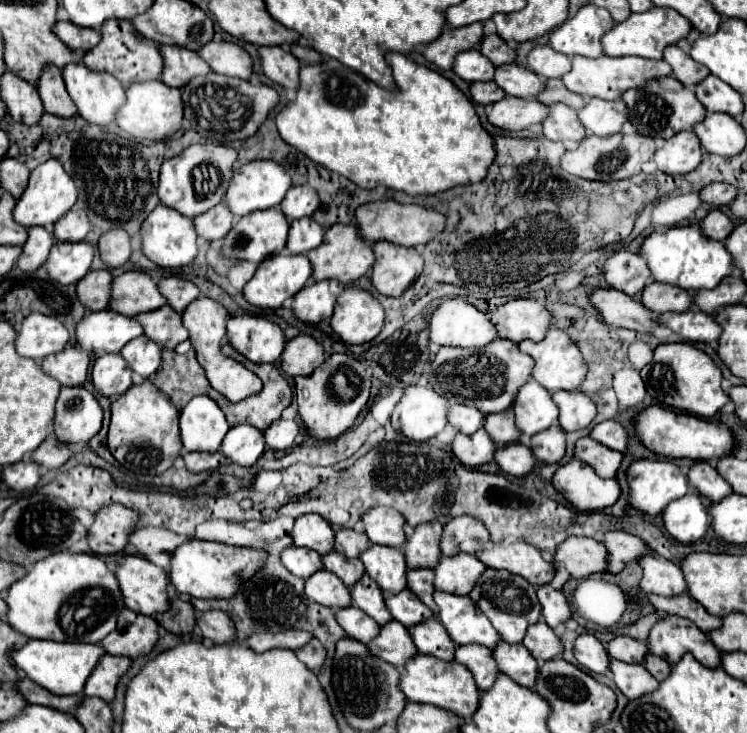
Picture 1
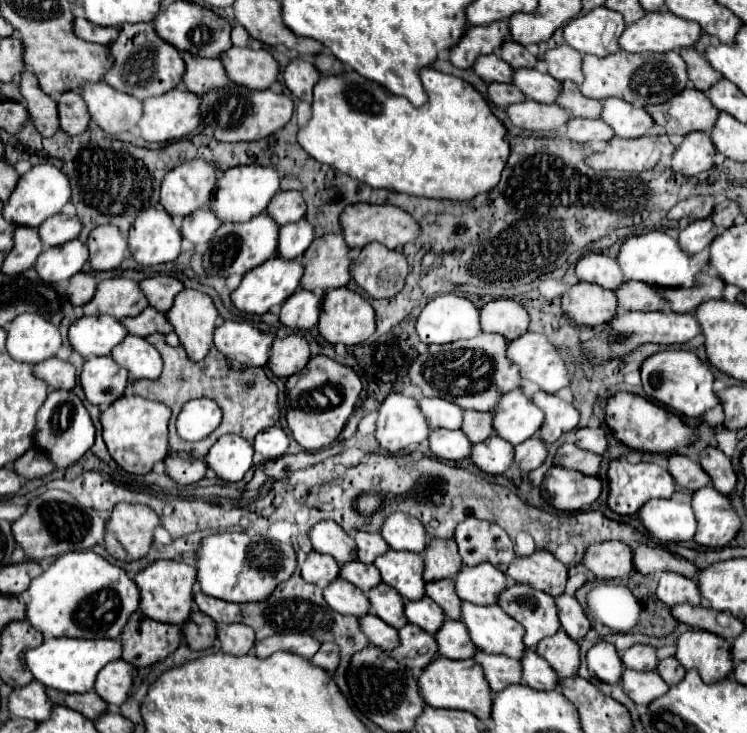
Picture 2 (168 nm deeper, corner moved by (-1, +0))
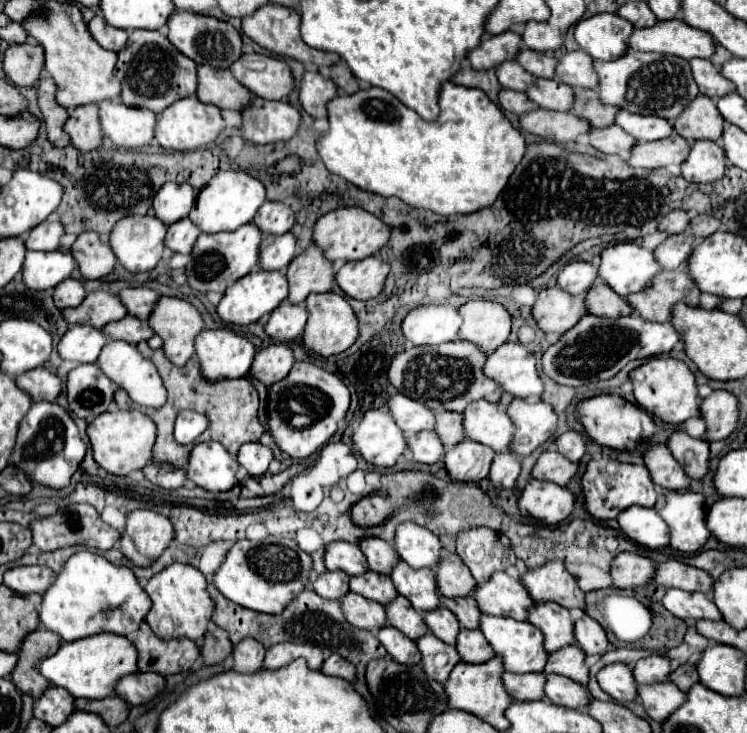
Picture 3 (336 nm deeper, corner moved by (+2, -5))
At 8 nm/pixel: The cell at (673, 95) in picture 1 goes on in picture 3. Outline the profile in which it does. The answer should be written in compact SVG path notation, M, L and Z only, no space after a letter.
M699 95L673 123L675 131L689 139L689 141L697 141L697 139L711 139L717 141L723 133L723 123L725 119L721 119L721 113L717 111L717 105L713 103L713 99Z

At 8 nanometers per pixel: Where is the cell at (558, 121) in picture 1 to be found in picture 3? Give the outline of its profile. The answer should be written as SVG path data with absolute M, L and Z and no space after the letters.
M611 125L605 129L591 129L589 131L589 143L599 149L601 153L617 153L625 155L633 149L635 139L625 133L619 125Z

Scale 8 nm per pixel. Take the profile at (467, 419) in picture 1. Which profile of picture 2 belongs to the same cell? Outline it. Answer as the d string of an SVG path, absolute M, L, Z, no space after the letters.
M422 398L420 406L432 428L448 428L458 430L462 426L464 410L442 398Z

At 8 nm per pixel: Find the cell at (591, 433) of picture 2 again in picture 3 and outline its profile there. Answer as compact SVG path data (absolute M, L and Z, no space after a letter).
M565 431L563 435L555 437L555 447L561 455L565 455L569 461L577 463L585 455L585 443L583 437L575 431Z

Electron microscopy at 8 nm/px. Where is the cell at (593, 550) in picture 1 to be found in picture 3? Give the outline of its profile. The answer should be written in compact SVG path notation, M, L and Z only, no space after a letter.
M619 553L611 563L613 585L619 589L645 587L653 581L655 563L649 557L641 557L635 553Z

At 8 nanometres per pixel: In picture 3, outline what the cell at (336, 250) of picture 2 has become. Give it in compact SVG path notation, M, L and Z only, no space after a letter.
M315 245L301 251L289 263L285 275L289 281L289 303L303 303L309 293L327 293L335 279L331 261L327 261Z

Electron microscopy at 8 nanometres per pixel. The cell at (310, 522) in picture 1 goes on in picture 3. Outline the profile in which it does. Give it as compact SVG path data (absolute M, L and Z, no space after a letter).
M335 541L335 543L327 545L325 565L329 571L345 571L351 577L363 575L365 571L369 571L367 559L361 553L361 549L353 543L345 543L345 541Z

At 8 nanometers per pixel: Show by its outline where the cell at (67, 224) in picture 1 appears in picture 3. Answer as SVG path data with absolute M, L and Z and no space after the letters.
M59 221L41 223L41 227L33 227L25 237L25 247L29 251L55 251L59 249L59 239L63 235L63 227Z

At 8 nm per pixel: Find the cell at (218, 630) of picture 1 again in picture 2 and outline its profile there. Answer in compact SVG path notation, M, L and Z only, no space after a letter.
M242 622L226 624L218 628L218 640L222 642L222 652L244 656L254 646L254 630L250 626L244 626Z

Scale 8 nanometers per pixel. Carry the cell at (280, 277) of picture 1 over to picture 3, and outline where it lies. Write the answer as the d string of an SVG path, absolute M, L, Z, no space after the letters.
M251 271L245 279L239 279L225 291L223 299L217 305L217 315L229 325L249 325L259 321L263 315L271 313L287 297L287 279L283 271Z

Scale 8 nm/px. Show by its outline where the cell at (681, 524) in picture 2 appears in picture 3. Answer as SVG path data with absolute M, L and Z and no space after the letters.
M629 507L621 511L621 517L617 517L617 523L621 525L621 531L635 543L659 549L669 545L669 527L665 527L665 521L657 515L657 509L643 509L643 507Z

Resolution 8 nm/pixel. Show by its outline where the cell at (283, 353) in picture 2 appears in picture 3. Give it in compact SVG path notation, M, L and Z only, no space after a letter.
M275 343L257 351L249 375L269 387L279 379L285 379L291 365L293 365L291 349L283 343Z

